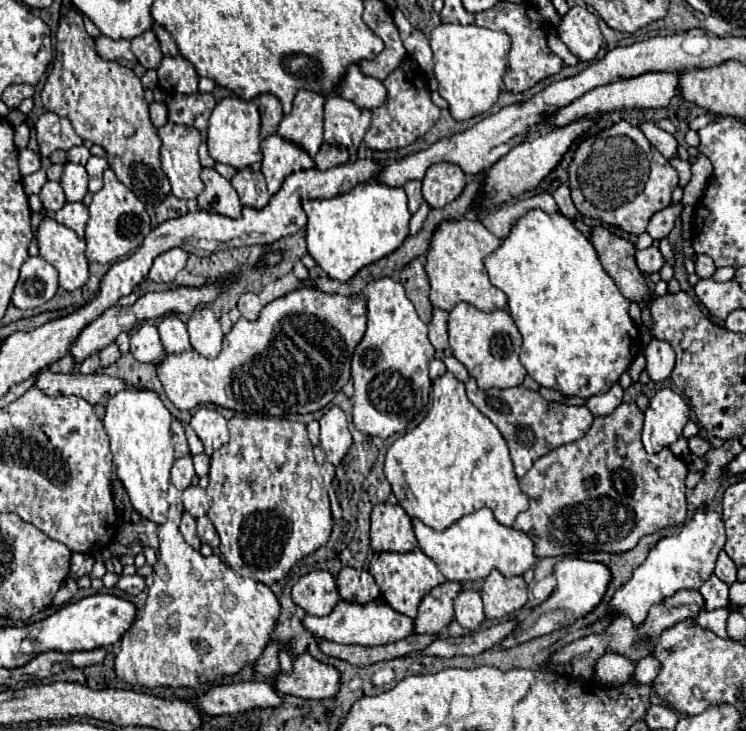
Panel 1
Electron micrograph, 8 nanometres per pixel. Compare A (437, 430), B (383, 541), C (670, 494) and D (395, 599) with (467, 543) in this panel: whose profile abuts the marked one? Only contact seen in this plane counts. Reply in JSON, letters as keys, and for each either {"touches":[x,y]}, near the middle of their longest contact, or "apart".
{"A":{"touches":[462,517]},"B":{"touches":[414,533]},"C":{"touches":[531,539]},"D":{"touches":[433,561]}}

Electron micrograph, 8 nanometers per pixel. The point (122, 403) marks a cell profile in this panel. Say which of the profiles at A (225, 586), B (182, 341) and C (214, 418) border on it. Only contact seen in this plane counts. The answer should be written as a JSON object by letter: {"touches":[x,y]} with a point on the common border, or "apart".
{"A":{"touches":[166,519]},"B":"apart","C":"apart"}

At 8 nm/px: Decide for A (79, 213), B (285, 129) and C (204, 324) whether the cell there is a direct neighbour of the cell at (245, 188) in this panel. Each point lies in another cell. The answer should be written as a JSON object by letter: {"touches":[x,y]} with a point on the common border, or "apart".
{"A":"apart","B":"apart","C":"apart"}

